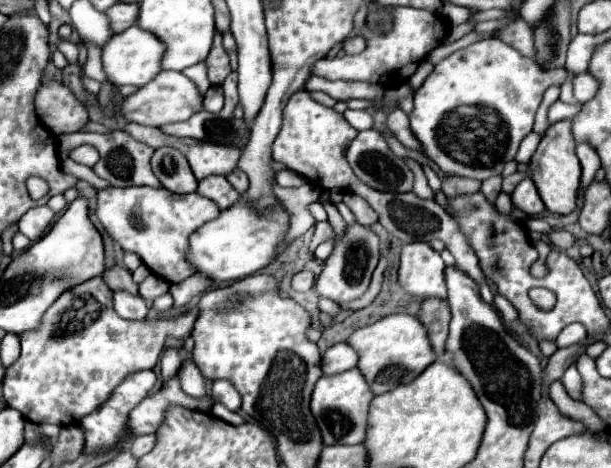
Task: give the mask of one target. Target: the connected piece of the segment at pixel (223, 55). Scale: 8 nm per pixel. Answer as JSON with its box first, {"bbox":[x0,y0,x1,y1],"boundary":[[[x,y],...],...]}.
{"bbox":[205,32,231,84],"boundary":[[[219,32],[215,34],[213,48],[211,48],[211,52],[209,52],[209,56],[207,56],[205,62],[207,62],[207,66],[209,66],[209,80],[211,80],[213,84],[219,84],[219,82],[225,80],[227,74],[231,72],[231,68],[229,68],[229,56],[227,56],[227,52],[223,50],[221,34],[219,34]]]}

